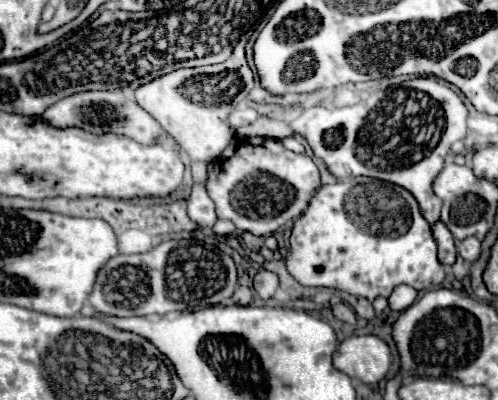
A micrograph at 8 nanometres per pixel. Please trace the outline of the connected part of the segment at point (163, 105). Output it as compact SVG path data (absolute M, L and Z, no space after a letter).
M246 36L234 46L232 56L222 64L180 68L134 90L136 102L162 124L170 138L180 144L194 162L214 162L234 138L234 130L226 124L226 118L232 112L232 100L238 92L254 86L254 74L248 68L244 44Z

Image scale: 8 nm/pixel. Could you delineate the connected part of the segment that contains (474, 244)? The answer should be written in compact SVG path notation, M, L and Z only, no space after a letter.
M470 236L470 238L462 240L462 242L456 242L456 248L458 248L458 254L460 254L464 260L468 260L468 262L478 260L478 258L480 258L480 252L482 252L480 240L474 238L474 236Z

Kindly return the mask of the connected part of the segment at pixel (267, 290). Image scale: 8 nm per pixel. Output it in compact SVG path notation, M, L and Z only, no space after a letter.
M260 270L254 276L254 290L258 292L258 296L262 300L270 300L274 296L274 292L278 290L278 276L274 272L268 270Z

